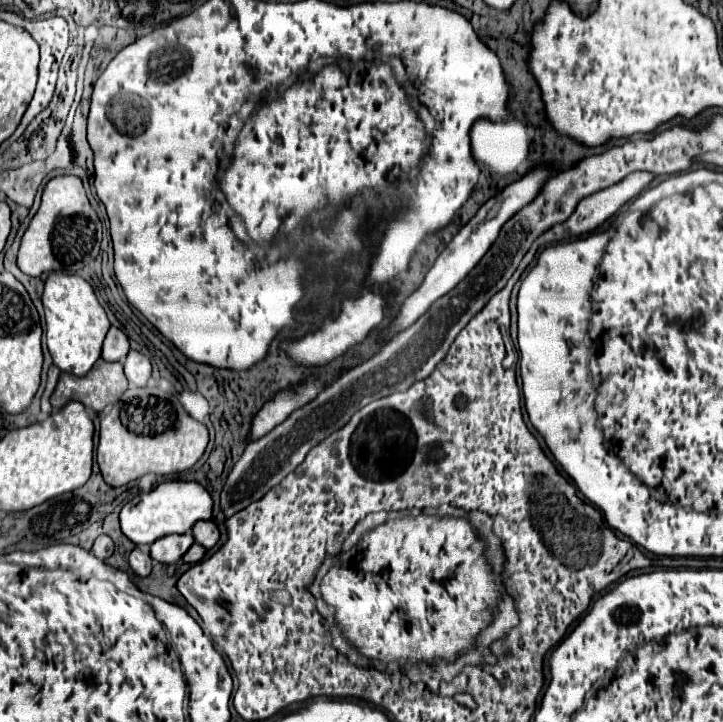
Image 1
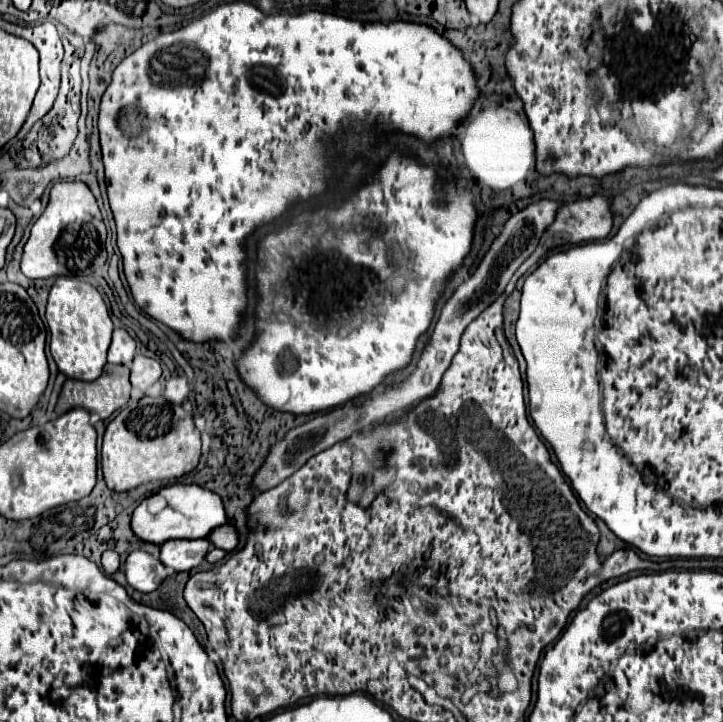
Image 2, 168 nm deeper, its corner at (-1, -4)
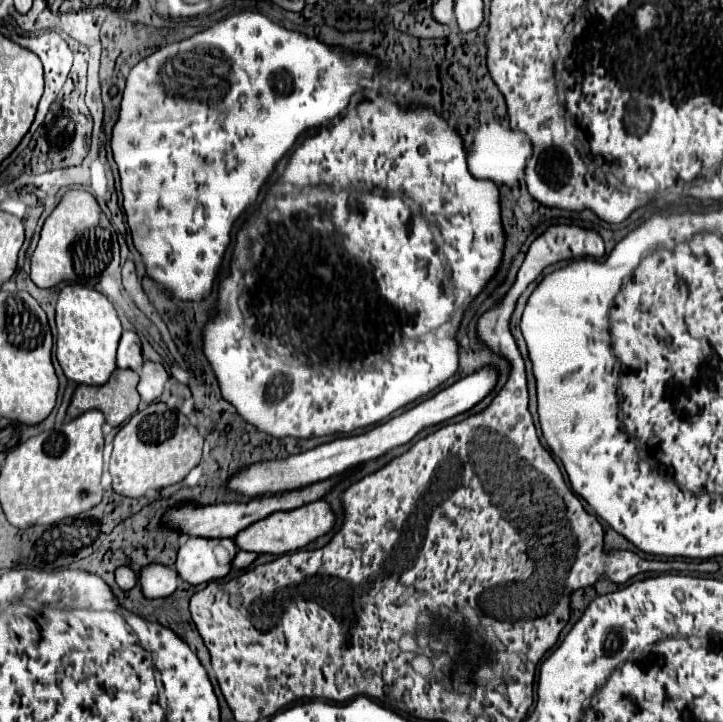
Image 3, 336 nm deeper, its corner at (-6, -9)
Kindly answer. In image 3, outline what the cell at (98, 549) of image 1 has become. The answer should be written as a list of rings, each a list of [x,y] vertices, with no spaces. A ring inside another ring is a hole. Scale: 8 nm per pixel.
[[[120,566],[120,568],[116,570],[116,584],[118,584],[122,590],[132,590],[134,584],[136,584],[136,574],[134,574],[130,568]]]

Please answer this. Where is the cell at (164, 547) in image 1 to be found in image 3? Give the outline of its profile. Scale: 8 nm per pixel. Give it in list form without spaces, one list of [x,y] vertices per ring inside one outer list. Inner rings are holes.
[[[192,536],[178,550],[176,570],[192,586],[220,580],[230,574],[238,546],[232,538]]]

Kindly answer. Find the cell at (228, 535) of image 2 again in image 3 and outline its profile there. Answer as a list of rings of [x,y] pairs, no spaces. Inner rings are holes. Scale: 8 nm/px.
[[[324,500],[312,502],[312,504],[304,504],[296,510],[290,512],[274,512],[272,516],[258,520],[254,524],[250,524],[246,530],[238,532],[238,536],[234,538],[240,550],[246,552],[258,552],[258,554],[288,554],[294,550],[300,550],[304,546],[308,546],[310,542],[314,542],[320,536],[326,536],[336,522],[336,514],[332,512],[330,504]]]

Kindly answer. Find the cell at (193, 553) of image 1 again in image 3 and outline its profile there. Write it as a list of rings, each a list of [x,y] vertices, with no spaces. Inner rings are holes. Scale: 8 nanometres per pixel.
[[[240,550],[234,558],[234,568],[248,568],[256,558],[258,558],[258,554],[250,554],[250,552]]]

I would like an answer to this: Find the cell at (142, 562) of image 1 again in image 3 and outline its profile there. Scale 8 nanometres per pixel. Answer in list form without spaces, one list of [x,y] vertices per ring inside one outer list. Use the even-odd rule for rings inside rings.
[[[150,564],[142,568],[138,578],[142,582],[142,592],[146,598],[170,596],[178,588],[178,572],[168,566]]]

